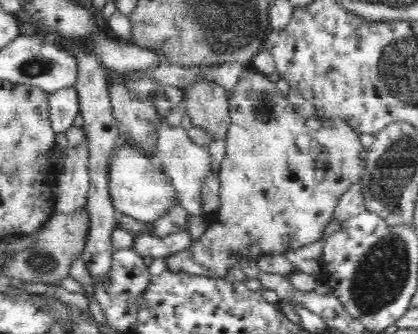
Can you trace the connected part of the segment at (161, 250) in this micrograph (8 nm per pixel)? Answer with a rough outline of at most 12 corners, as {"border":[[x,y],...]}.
{"border":[[183,229],[162,237],[139,234],[132,248],[141,256],[167,257],[193,242]]}

